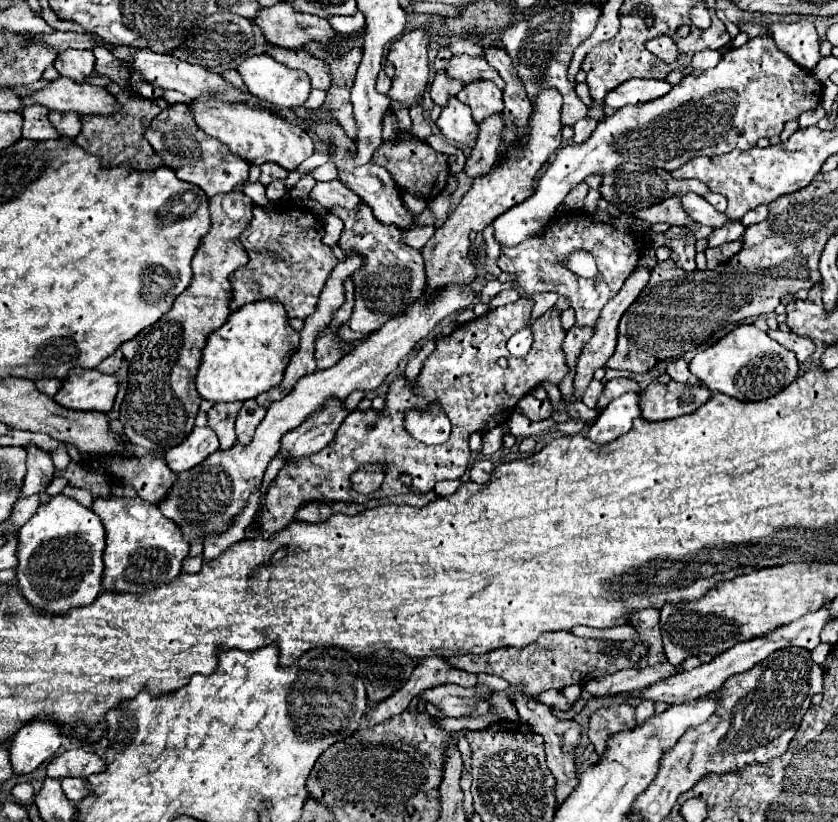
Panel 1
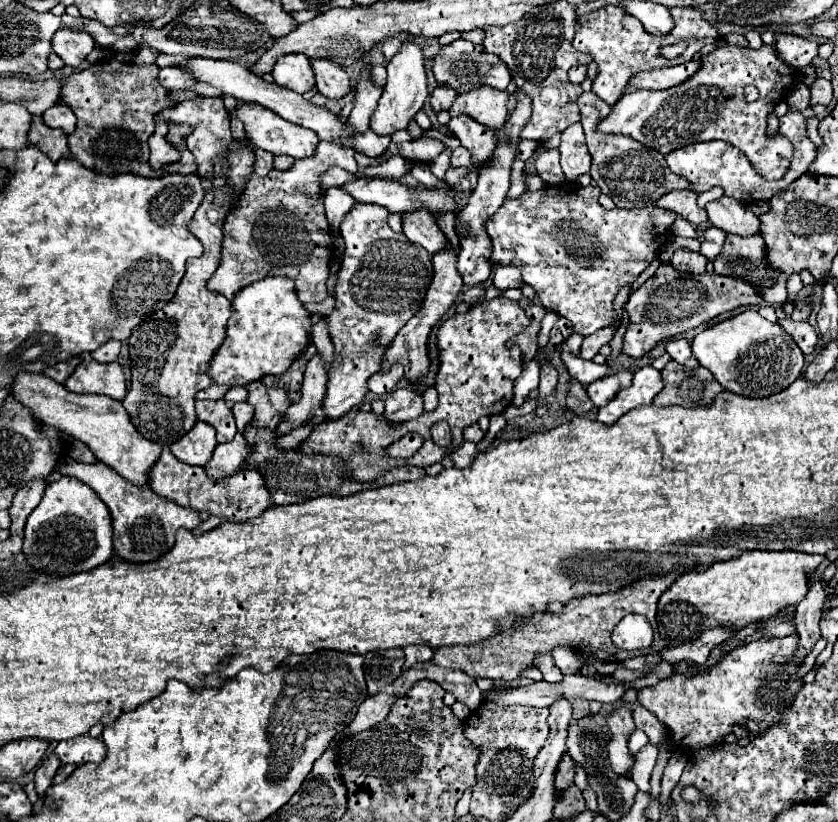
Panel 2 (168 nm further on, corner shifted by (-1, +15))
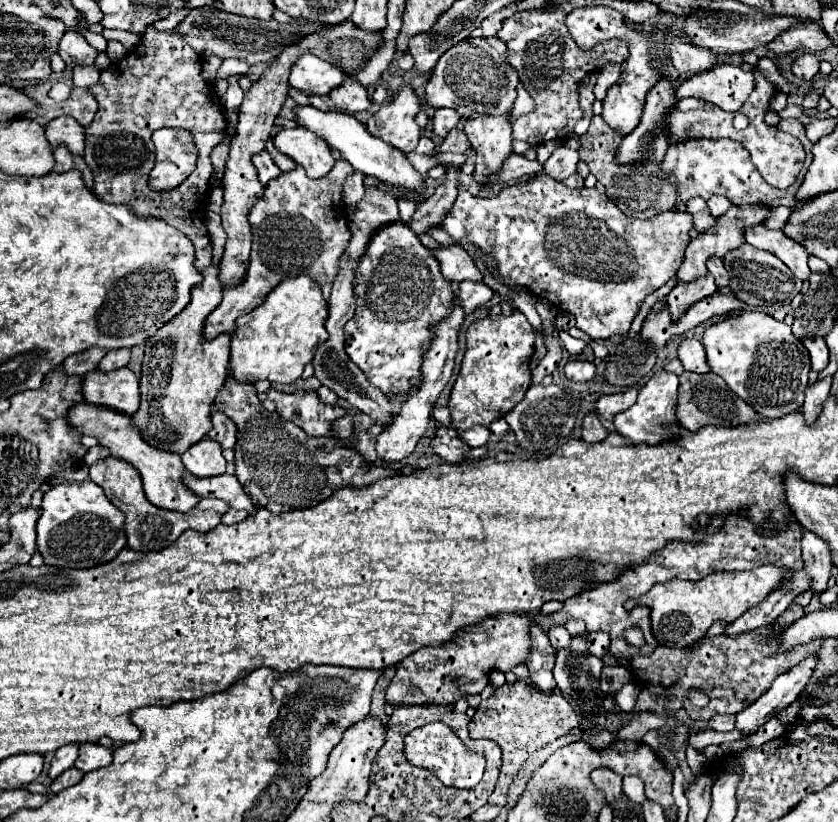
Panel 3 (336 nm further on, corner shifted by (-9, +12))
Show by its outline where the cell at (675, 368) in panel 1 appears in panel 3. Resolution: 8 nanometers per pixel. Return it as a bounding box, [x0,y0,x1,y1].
[679,338,709,374]

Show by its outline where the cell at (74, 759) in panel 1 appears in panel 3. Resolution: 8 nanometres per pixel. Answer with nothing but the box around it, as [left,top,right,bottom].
[77,744,113,772]

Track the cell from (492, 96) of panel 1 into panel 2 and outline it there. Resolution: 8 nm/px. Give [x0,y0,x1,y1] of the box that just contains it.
[449,85,509,129]

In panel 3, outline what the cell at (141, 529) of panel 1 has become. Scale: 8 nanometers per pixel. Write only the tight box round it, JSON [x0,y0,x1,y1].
[89,458,221,550]

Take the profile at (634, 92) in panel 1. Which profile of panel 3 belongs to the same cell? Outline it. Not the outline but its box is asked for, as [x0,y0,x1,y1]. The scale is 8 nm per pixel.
[677,66,753,112]

